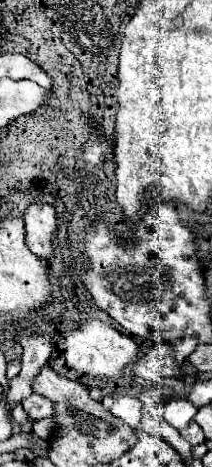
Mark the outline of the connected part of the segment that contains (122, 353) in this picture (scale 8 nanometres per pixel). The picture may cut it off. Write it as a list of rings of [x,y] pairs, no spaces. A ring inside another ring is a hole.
[[[82,321],[82,325],[78,329],[74,329],[72,333],[66,335],[66,365],[74,371],[78,371],[80,375],[90,375],[90,377],[100,377],[104,381],[114,381],[118,383],[122,379],[122,375],[126,373],[126,367],[134,365],[142,351],[140,345],[118,333],[114,327],[102,323],[102,321]]]

